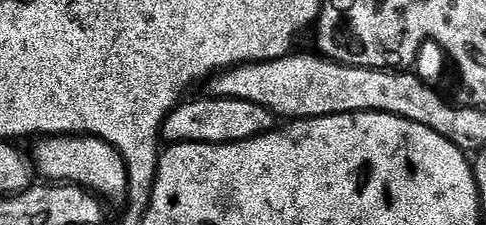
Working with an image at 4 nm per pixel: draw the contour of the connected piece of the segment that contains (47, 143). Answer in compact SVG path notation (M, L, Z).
M51 135L37 140L32 163L43 180L55 183L79 183L107 200L118 199L127 194L126 162L122 154L95 135Z

